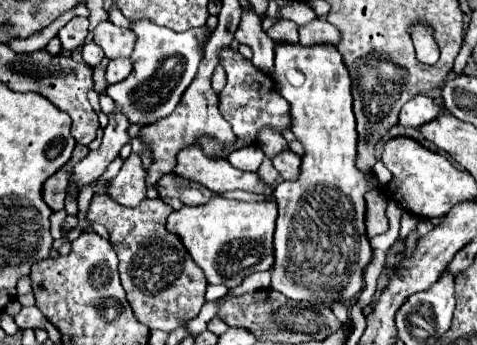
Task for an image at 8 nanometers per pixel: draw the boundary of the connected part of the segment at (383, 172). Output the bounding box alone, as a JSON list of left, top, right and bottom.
[374,161,392,187]

